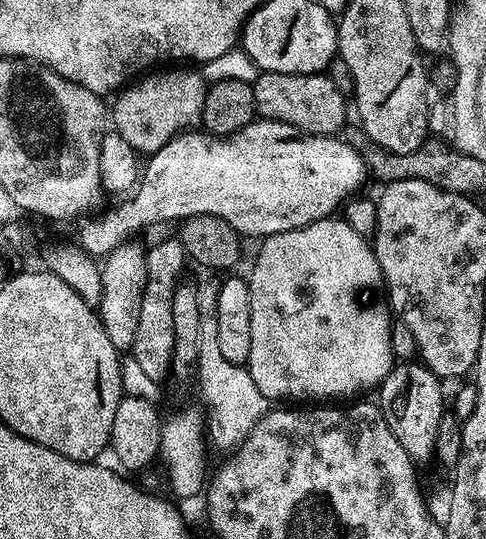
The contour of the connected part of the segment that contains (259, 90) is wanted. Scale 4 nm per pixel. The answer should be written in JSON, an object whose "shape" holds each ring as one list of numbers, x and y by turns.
{"shape":[[261,73,260,79,252,83,254,104,257,115,270,122,281,122,291,126,293,131,301,134,327,134,336,136,343,131,350,118,350,106,346,96,335,87,334,80,327,73,322,74,269,74]]}

